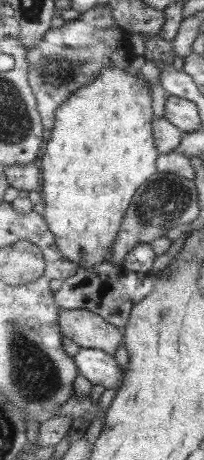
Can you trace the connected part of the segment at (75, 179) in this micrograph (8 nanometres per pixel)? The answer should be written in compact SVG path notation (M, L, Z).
M104 67L98 78L78 88L58 107L56 122L48 131L46 148L38 160L42 169L39 192L44 203L43 219L54 235L58 251L77 267L92 268L92 265L107 262L110 247L117 238L118 230L121 230L138 187L156 174L157 147L153 137L151 94L142 87L138 75L118 67Z

